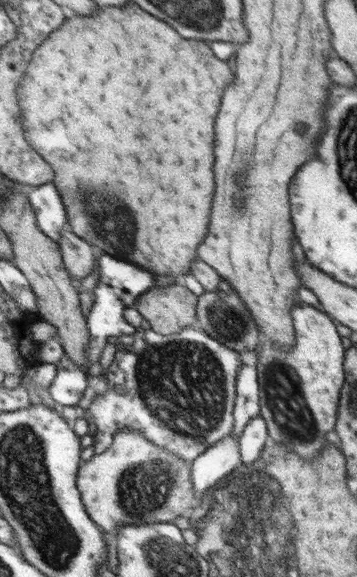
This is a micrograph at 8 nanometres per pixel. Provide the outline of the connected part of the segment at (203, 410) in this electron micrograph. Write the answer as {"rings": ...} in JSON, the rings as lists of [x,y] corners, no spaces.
{"rings":[[[189,328],[179,334],[161,335],[153,329],[145,332],[146,348],[141,352],[125,352],[118,348],[110,363],[108,377],[111,383],[125,387],[125,394],[109,391],[107,395],[96,395],[85,410],[85,418],[95,421],[97,431],[93,435],[95,454],[103,454],[114,444],[115,434],[123,429],[141,431],[155,444],[168,449],[171,454],[195,462],[206,450],[222,438],[234,432],[234,410],[238,397],[238,374],[244,365],[241,354],[219,342],[211,333]]]}

